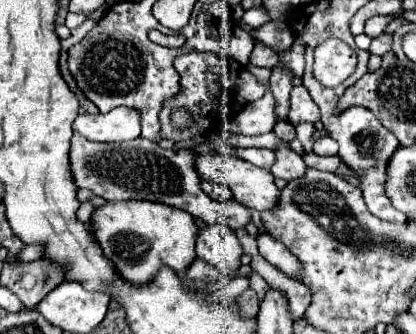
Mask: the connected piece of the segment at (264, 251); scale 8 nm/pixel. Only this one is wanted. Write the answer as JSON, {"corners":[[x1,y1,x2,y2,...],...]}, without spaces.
{"corners":[[267,232,257,234,257,246,259,246,259,254,271,266,283,270,287,276,299,274,299,260,281,242,275,242]]}

